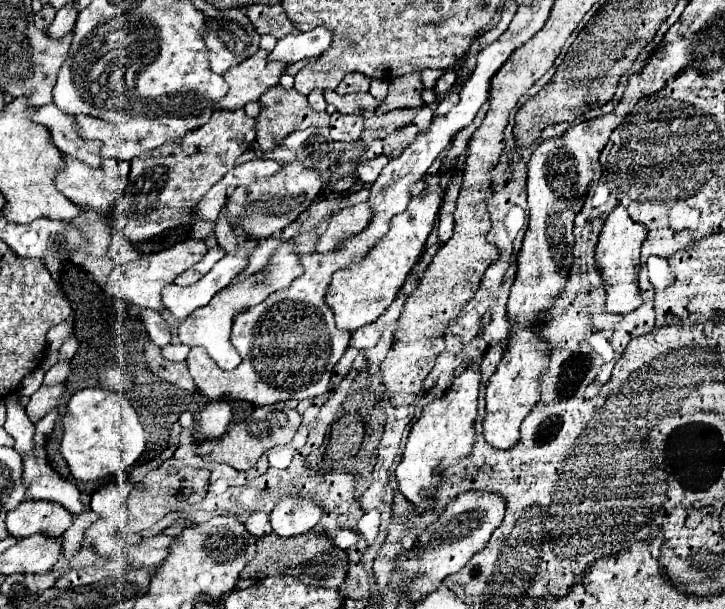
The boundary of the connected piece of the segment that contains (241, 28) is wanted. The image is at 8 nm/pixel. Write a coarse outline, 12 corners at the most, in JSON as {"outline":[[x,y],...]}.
{"outline":[[240,8],[208,20],[210,68],[226,74],[260,36]]}

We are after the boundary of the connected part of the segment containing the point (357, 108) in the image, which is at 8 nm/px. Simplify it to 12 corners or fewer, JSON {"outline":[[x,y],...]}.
{"outline":[[326,90],[326,102],[342,114],[369,114],[363,105],[374,99],[369,92],[340,96]]}

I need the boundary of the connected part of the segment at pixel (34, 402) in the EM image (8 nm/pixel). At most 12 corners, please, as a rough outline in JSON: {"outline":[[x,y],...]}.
{"outline":[[66,384],[40,386],[30,398],[26,412],[38,422],[58,406]]}

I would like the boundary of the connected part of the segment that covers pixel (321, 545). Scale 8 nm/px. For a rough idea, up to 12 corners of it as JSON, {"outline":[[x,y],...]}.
{"outline":[[324,532],[268,534],[240,578],[340,588],[348,554]]}

